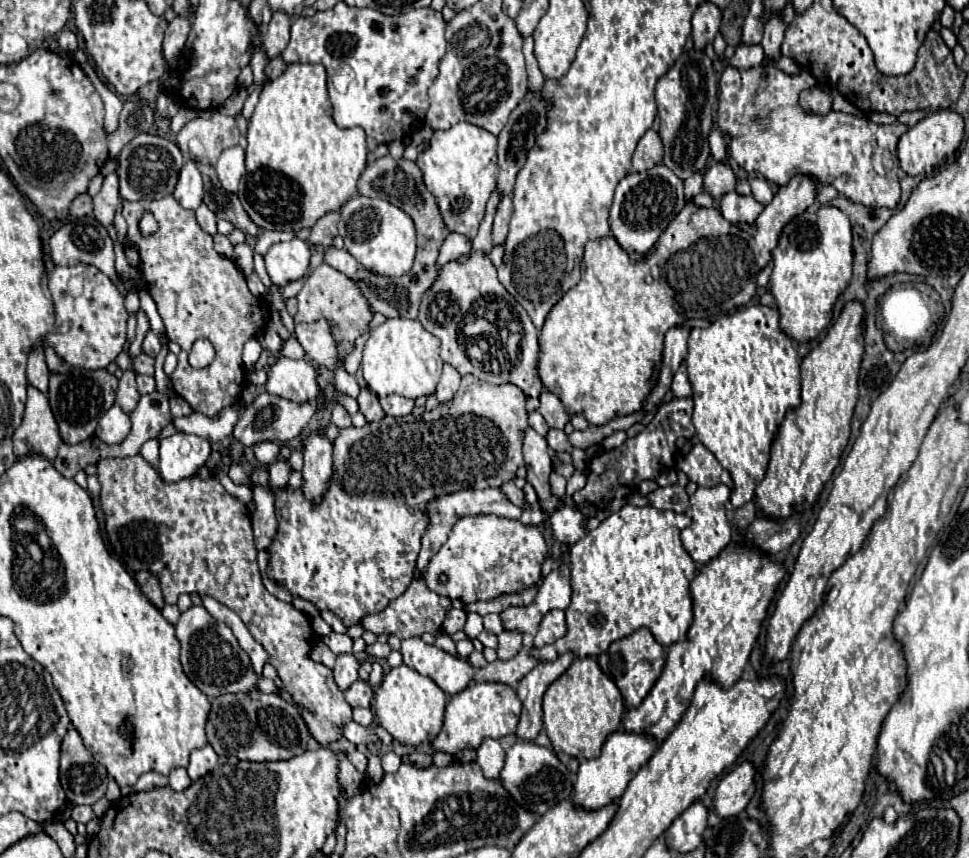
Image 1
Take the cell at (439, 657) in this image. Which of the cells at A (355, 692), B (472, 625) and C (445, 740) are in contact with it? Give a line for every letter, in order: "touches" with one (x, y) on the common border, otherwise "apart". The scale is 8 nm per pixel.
A: apart
B: apart
C: touches (461, 690)

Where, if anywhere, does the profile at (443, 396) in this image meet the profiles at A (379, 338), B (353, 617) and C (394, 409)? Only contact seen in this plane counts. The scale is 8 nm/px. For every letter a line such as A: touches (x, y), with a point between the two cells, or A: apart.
A: touches (439, 378)
B: touches (455, 393)
C: apart

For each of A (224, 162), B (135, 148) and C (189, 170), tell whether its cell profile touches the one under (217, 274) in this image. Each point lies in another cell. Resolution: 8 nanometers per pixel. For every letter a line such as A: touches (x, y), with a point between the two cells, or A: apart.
A: apart
B: touches (147, 199)
C: touches (181, 205)

